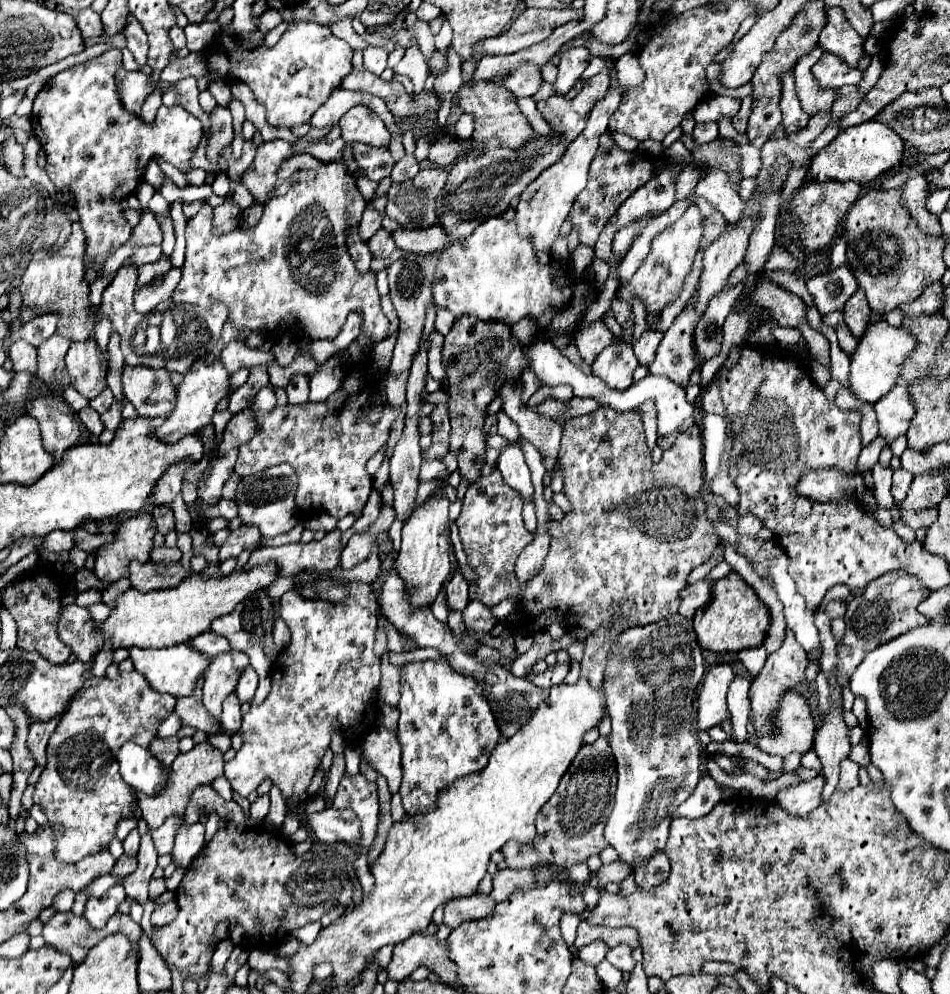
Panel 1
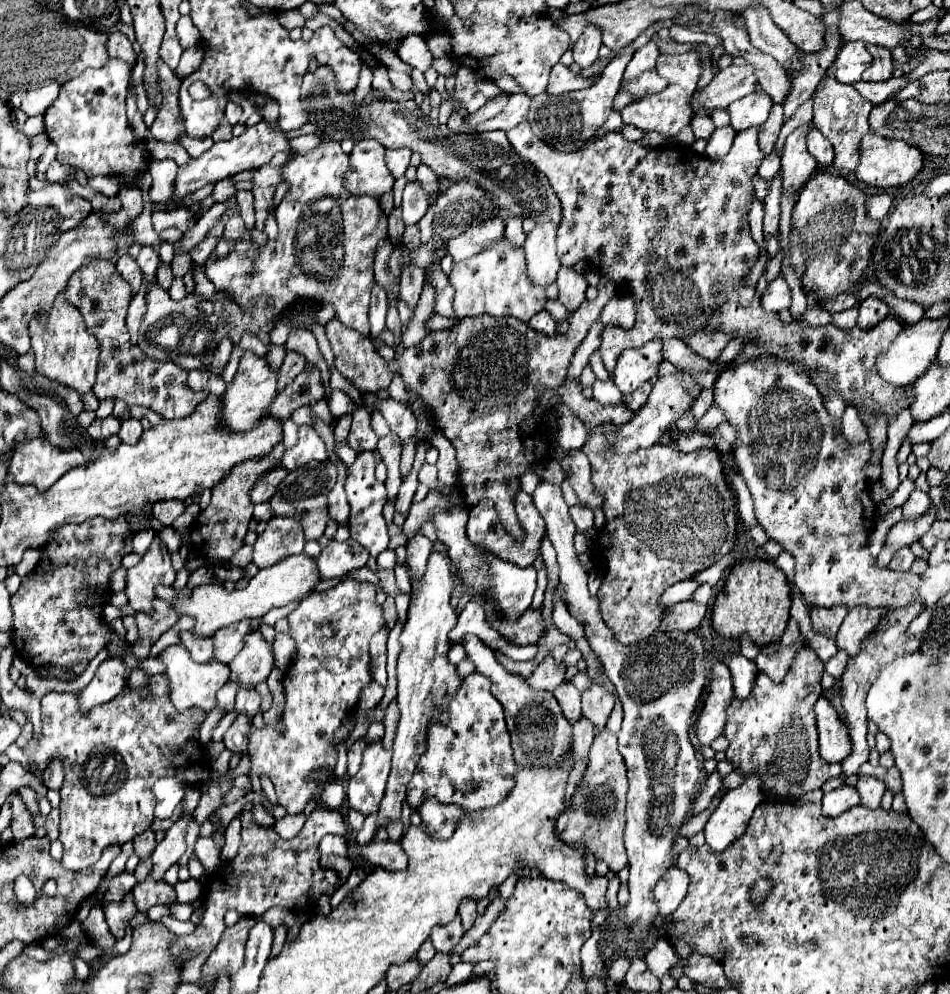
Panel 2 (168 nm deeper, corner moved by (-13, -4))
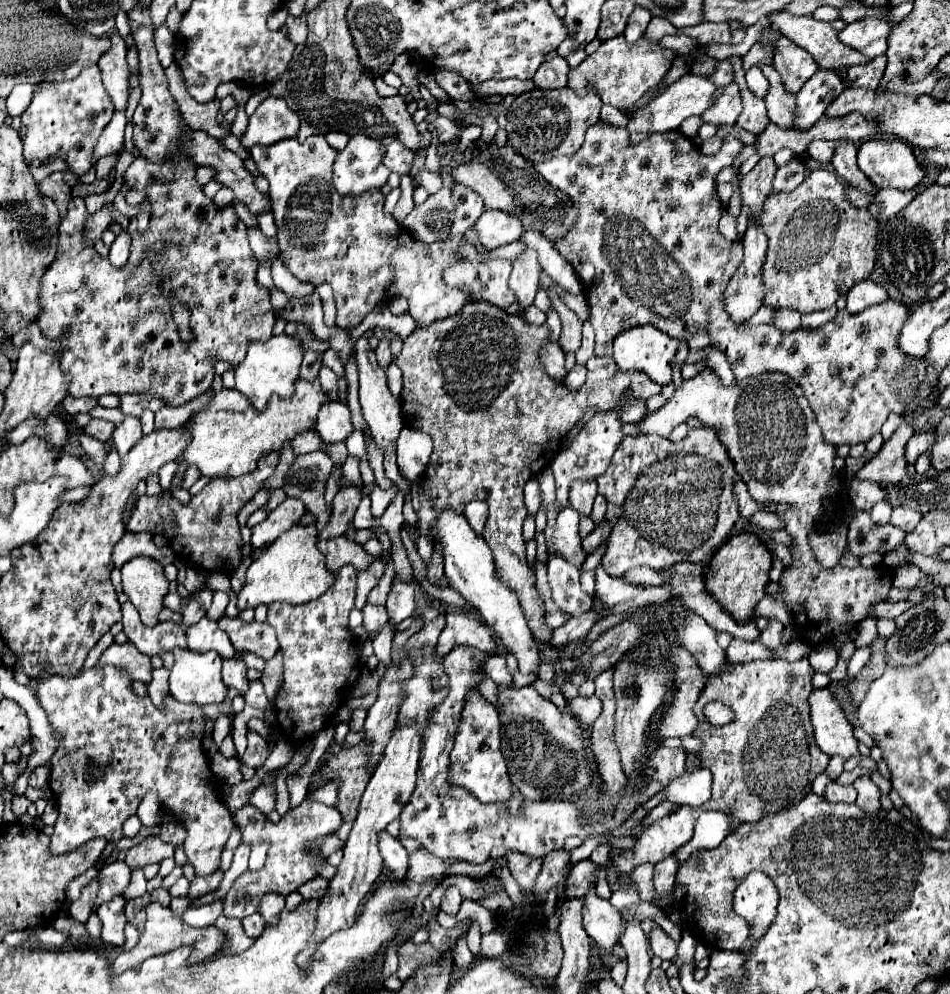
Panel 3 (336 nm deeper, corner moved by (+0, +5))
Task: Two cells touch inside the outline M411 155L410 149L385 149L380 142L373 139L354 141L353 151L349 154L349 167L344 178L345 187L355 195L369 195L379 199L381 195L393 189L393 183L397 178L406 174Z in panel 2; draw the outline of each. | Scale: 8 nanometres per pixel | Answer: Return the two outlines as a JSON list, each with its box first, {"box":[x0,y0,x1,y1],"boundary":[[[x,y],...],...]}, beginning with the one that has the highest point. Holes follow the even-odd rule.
[{"box":[344,139,396,199],"boundary":[[[373,139],[354,141],[344,178],[347,190],[355,195],[369,195],[379,199],[393,189],[396,178],[387,169],[385,151],[381,143]]]},{"box":[384,148,412,179],"boundary":[[[407,148],[386,149],[384,158],[393,177],[397,179],[406,174],[411,155],[412,151]]]}]

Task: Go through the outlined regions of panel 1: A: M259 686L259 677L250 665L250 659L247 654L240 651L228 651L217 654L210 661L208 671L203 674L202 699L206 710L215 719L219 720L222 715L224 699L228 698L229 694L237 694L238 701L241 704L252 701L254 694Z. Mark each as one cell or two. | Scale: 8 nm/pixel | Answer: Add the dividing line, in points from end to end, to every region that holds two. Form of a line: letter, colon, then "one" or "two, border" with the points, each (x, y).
A: two, border (249, 664), (241, 672), (235, 685), (235, 692)

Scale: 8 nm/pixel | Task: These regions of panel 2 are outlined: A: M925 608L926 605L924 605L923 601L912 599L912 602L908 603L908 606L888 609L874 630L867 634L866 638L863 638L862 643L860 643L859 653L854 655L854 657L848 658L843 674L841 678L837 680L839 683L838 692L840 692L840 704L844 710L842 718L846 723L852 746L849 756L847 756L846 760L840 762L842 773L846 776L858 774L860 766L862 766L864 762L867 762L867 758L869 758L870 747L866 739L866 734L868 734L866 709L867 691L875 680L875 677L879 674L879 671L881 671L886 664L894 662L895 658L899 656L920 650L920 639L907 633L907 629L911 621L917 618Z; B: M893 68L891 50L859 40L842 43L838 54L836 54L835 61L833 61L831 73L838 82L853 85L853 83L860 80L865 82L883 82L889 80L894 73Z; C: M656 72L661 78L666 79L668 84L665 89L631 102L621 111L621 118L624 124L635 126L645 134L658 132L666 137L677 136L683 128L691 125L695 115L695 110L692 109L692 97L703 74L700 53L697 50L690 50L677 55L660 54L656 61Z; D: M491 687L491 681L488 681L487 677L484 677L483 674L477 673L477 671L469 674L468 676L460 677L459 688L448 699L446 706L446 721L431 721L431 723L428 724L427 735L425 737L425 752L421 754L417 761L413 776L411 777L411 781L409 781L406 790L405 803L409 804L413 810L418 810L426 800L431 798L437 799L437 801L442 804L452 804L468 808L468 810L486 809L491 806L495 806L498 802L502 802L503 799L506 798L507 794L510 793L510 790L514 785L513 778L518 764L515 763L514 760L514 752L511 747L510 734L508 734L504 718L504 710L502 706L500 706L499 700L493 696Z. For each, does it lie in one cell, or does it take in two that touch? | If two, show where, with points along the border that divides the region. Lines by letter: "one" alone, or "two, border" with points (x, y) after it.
A: one
B: two, border (866, 43), (865, 47), (871, 57), (871, 61), (870, 65), (861, 75), (862, 79)
C: one
D: one

